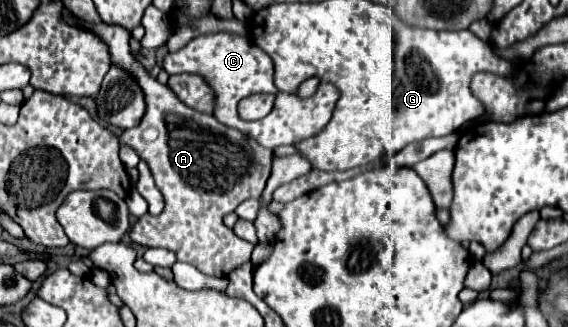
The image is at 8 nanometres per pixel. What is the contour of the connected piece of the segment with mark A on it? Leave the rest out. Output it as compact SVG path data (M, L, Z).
M64 17L64 21L72 27L82 27L94 33L102 43L106 43L110 63L134 75L134 81L144 93L146 113L140 125L120 135L120 145L132 147L140 161L146 161L154 175L156 187L164 195L164 211L162 215L146 213L140 217L128 233L130 243L142 247L164 247L176 253L178 261L190 263L198 271L214 277L226 277L238 265L250 261L254 245L236 237L234 231L222 223L222 219L242 201L262 195L270 177L274 153L294 155L298 149L292 145L278 147L274 151L264 147L248 147L244 133L218 123L218 119L212 115L204 115L186 107L174 95L174 91L164 85L168 81L166 71L160 71L156 77L162 83L160 85L130 53L130 33L122 31L122 27L108 27L104 23L92 25L76 17Z

